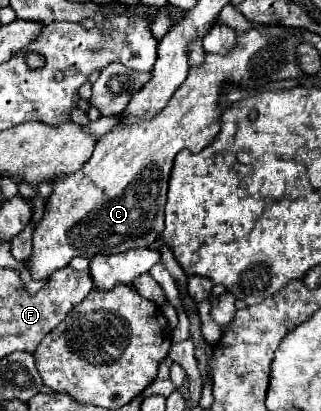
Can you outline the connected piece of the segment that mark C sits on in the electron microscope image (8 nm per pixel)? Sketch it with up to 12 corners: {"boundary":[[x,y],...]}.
{"boundary":[[301,29],[237,33],[155,117],[49,179],[35,281],[149,247],[181,149],[221,131],[225,87],[299,81]]}

